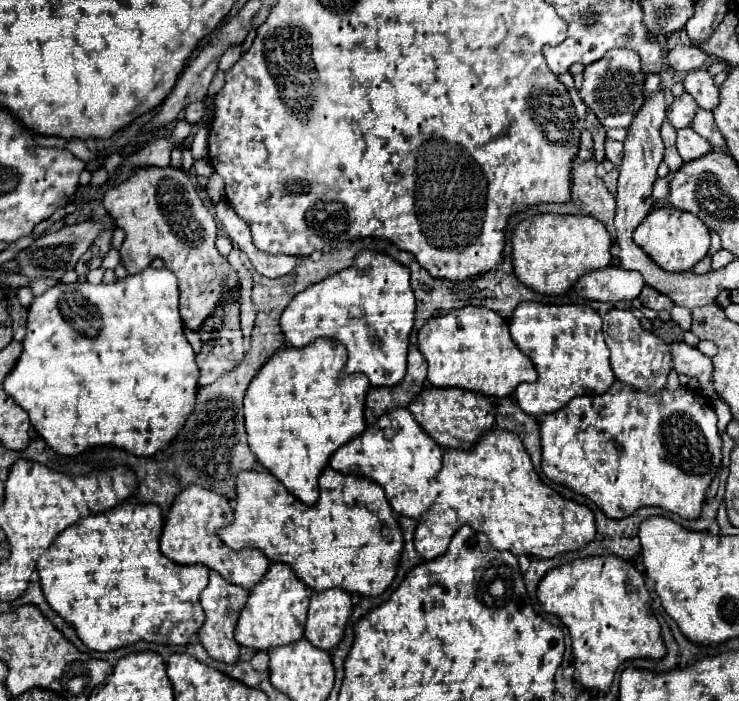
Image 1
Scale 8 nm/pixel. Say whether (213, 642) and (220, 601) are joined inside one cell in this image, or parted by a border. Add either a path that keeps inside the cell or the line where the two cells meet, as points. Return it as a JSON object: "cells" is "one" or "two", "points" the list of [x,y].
{"cells":"one","points":[[220,622]]}

